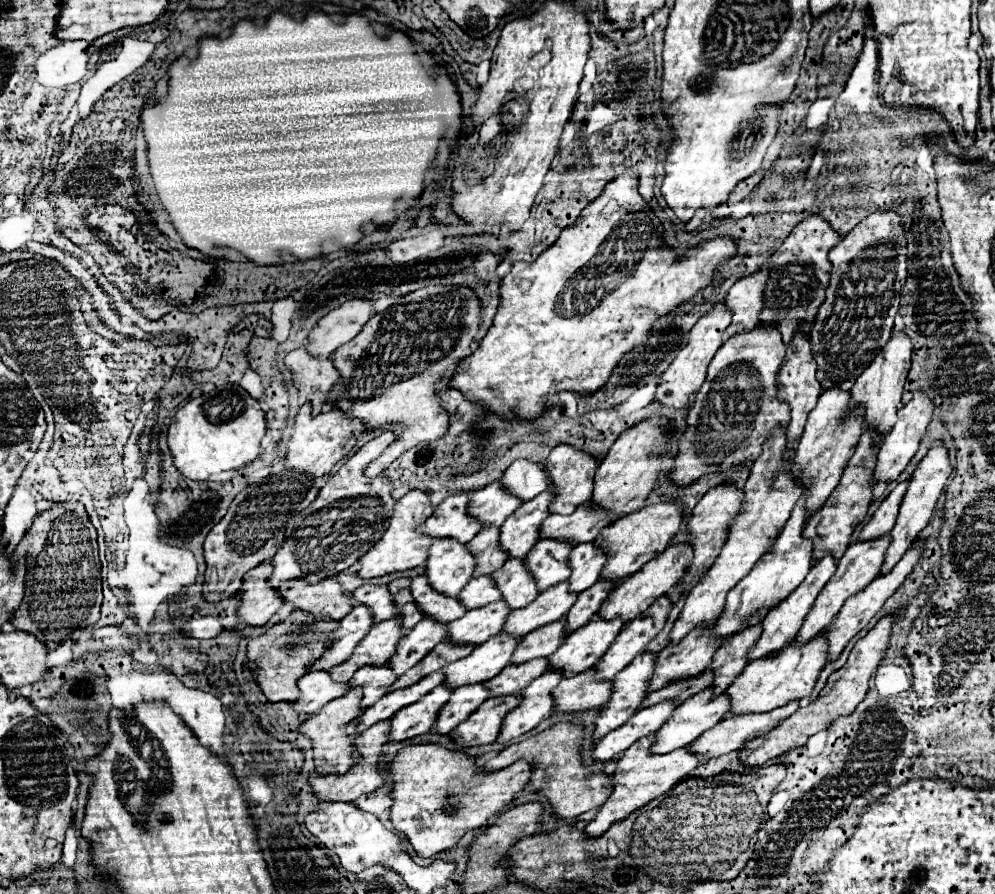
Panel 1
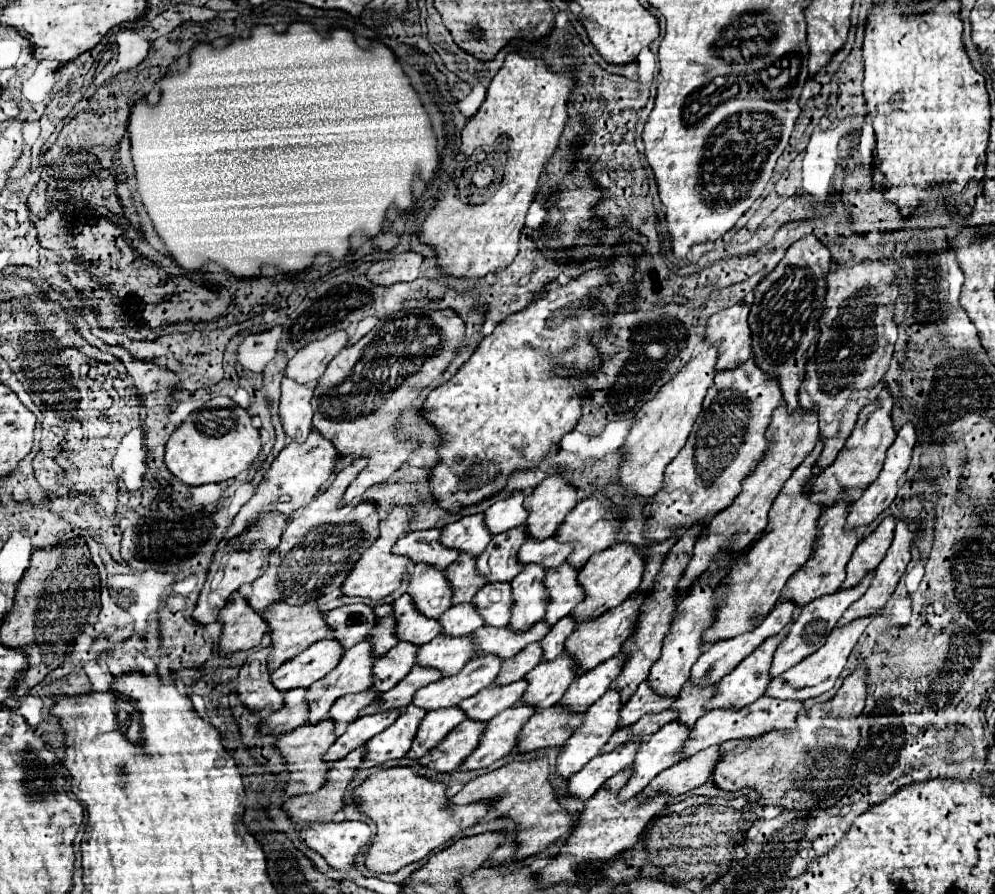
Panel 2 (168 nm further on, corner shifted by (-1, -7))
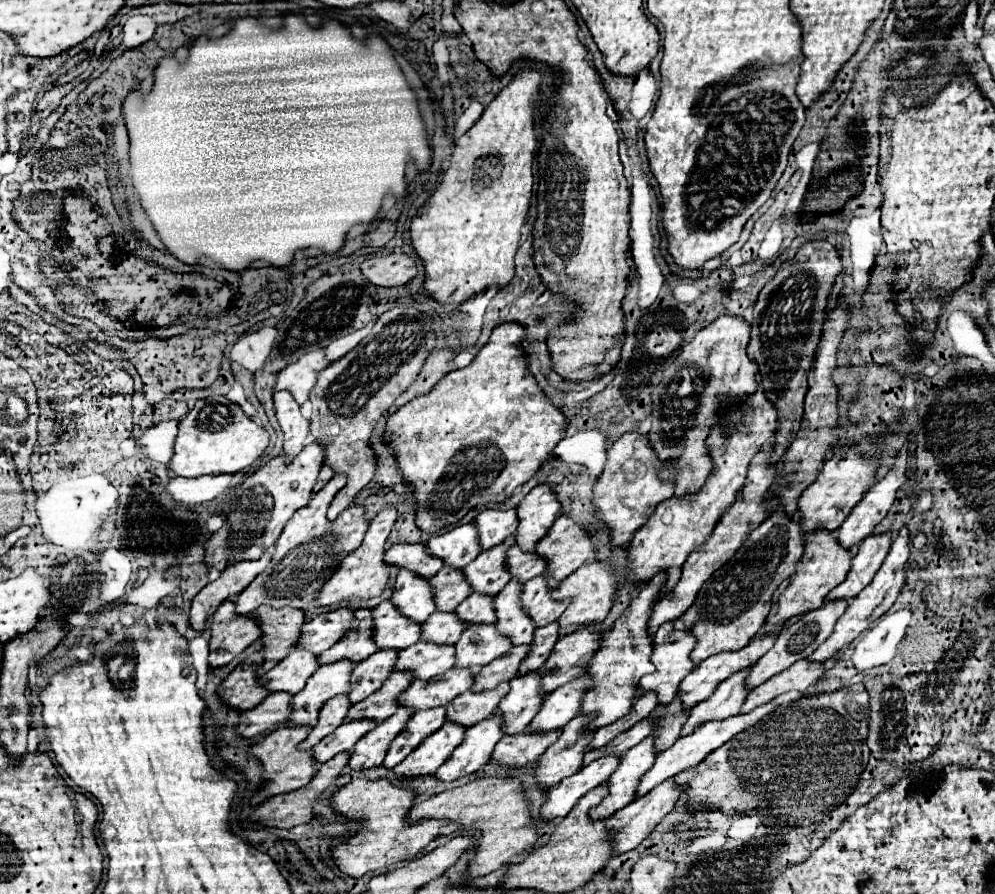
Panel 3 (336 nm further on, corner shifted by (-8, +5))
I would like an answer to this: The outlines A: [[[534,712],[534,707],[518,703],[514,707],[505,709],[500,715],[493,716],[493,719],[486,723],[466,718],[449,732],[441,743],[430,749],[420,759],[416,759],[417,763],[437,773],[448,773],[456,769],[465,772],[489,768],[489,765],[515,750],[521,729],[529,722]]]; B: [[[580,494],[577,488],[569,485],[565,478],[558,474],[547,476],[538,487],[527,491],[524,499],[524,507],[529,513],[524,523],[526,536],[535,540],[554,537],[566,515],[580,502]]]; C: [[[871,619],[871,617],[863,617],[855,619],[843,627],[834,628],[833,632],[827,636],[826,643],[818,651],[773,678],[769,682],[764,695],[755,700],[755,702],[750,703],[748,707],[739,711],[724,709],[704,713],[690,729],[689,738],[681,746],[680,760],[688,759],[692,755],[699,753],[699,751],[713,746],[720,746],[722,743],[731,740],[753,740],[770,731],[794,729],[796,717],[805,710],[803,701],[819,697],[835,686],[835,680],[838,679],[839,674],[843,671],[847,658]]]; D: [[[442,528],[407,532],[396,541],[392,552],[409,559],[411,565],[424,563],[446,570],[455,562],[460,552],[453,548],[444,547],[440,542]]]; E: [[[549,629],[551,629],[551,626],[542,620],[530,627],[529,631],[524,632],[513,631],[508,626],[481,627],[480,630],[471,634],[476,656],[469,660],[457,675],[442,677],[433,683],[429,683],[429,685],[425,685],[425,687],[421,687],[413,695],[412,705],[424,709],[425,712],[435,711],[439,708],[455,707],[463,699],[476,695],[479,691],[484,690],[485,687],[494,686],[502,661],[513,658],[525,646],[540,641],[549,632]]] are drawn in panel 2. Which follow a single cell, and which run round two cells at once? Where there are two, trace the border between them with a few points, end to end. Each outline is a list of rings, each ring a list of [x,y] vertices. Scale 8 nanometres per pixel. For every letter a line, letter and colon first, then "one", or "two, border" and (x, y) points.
A: two, border (486, 723), (475, 748), (457, 768)
B: one
C: two, border (764, 695), (781, 699), (800, 700), (802, 702)
D: one
E: two, border (476, 656), (489, 653), (497, 655), (502, 660)

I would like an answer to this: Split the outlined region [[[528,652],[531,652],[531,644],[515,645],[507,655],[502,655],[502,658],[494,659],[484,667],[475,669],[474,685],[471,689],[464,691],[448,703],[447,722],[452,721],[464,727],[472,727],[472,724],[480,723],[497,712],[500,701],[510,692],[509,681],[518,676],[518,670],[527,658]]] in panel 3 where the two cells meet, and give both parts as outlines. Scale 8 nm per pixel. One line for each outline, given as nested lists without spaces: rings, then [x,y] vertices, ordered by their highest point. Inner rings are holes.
[[[531,644],[515,645],[507,655],[502,655],[502,658],[494,659],[484,667],[475,669],[472,690],[492,689],[503,681],[509,682],[518,676],[518,670],[524,659],[527,658],[528,652],[531,652]]]
[[[503,681],[496,687],[484,691],[468,689],[452,699],[447,705],[447,722],[459,723],[464,727],[480,723],[497,712],[502,698],[510,692],[510,682]]]

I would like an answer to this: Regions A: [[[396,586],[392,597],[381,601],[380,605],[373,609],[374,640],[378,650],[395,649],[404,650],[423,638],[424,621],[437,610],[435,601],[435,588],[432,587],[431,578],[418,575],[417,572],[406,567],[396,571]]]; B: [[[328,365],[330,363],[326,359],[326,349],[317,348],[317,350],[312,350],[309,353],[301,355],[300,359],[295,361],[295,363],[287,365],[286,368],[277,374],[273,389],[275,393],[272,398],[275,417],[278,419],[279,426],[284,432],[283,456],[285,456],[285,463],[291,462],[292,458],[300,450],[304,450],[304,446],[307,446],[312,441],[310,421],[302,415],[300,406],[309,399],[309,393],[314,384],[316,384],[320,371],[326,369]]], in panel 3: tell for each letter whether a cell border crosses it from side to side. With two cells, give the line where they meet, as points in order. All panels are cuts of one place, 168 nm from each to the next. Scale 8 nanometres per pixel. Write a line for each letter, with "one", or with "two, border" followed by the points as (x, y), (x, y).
A: two, border (389, 600), (408, 618), (421, 624)
B: two, border (275, 392), (280, 389), (286, 390), (300, 405)

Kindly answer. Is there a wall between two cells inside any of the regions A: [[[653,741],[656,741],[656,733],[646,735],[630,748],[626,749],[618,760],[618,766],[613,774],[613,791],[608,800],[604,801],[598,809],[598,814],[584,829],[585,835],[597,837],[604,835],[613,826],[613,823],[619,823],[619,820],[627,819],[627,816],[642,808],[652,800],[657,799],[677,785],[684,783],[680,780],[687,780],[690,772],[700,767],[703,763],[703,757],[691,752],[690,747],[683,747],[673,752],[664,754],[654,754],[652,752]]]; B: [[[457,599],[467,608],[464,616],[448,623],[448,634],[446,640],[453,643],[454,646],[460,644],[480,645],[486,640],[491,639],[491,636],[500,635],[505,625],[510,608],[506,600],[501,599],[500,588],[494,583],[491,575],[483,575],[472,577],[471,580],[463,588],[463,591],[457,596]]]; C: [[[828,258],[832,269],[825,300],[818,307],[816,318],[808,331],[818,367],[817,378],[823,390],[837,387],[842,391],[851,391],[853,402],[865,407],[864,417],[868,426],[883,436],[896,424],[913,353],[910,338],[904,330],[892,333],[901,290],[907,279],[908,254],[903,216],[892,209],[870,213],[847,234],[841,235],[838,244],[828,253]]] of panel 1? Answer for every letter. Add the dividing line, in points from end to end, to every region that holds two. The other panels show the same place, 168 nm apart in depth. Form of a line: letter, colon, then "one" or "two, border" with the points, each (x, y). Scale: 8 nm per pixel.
A: one
B: two, border (500, 599), (483, 605), (467, 610)
C: two, border (892, 333), (865, 369), (855, 379), (850, 388), (851, 390)

